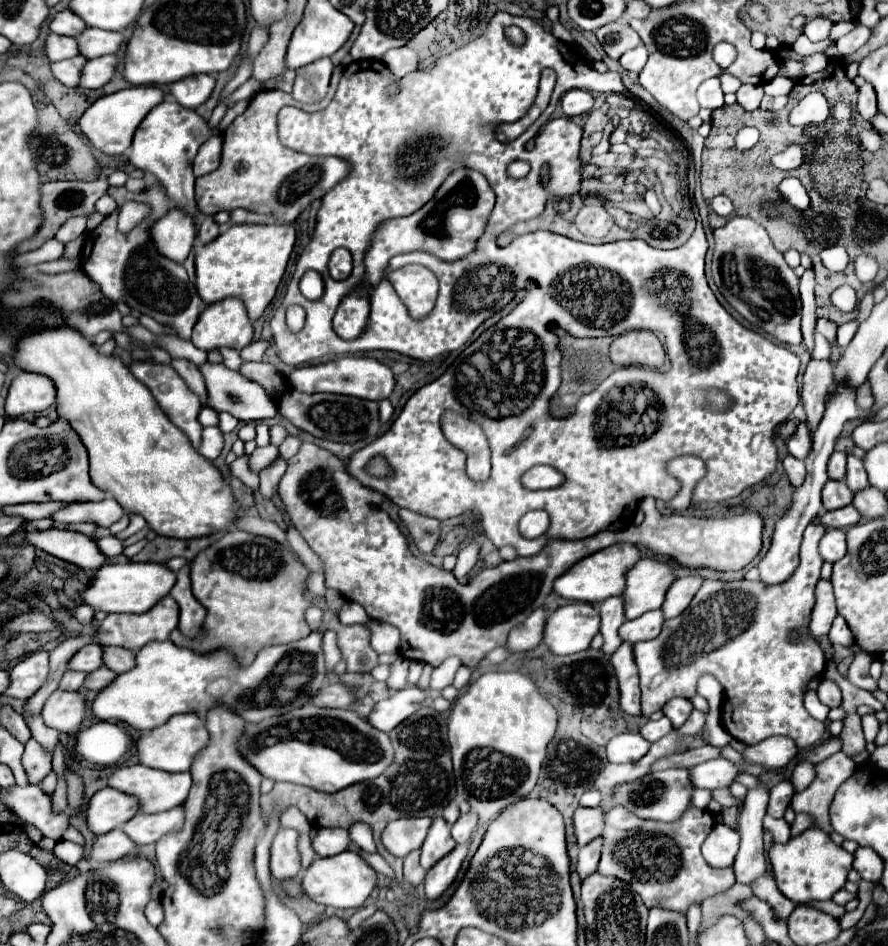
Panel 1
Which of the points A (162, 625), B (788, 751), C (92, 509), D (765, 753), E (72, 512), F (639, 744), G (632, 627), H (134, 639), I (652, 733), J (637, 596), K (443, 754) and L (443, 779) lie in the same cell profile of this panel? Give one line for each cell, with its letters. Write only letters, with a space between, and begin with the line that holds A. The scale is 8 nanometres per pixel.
A H
B D
C E
F
G
I
J
K L

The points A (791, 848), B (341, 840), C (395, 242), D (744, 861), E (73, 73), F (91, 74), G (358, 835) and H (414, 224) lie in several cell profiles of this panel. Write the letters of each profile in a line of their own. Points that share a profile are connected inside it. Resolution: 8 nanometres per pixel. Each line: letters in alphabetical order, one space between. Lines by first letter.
A
B
C H
D
E
F
G

